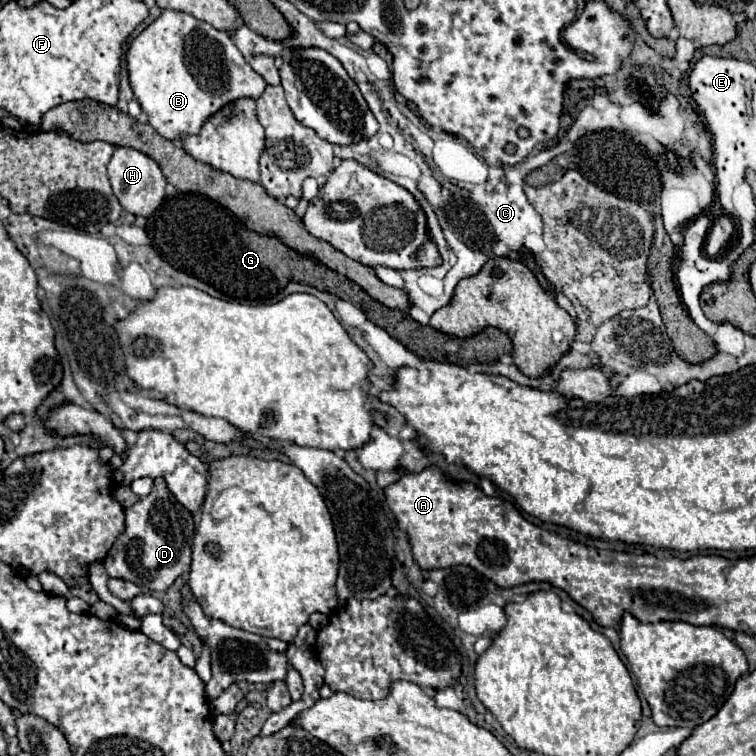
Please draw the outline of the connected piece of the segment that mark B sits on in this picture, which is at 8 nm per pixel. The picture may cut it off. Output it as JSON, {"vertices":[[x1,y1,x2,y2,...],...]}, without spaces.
{"vertices":[[164,10,150,26,146,26,144,32,130,42,126,50,126,64,130,86,142,110,148,114,150,126,168,140,176,140,182,132,198,134,206,118,218,112,224,104,246,96,258,98,266,88,262,76,258,76,258,72,250,68,250,64,228,34,212,28,206,22,198,22,196,18,184,12]]}

